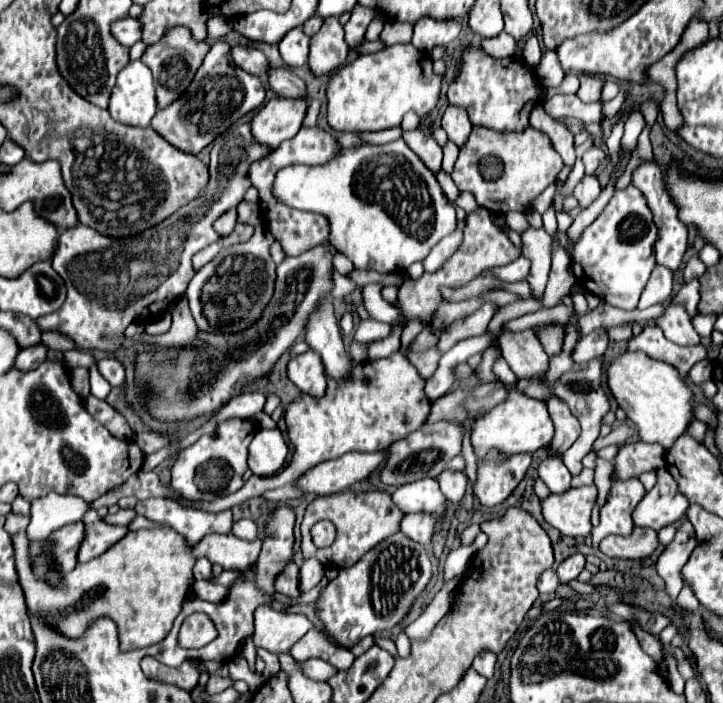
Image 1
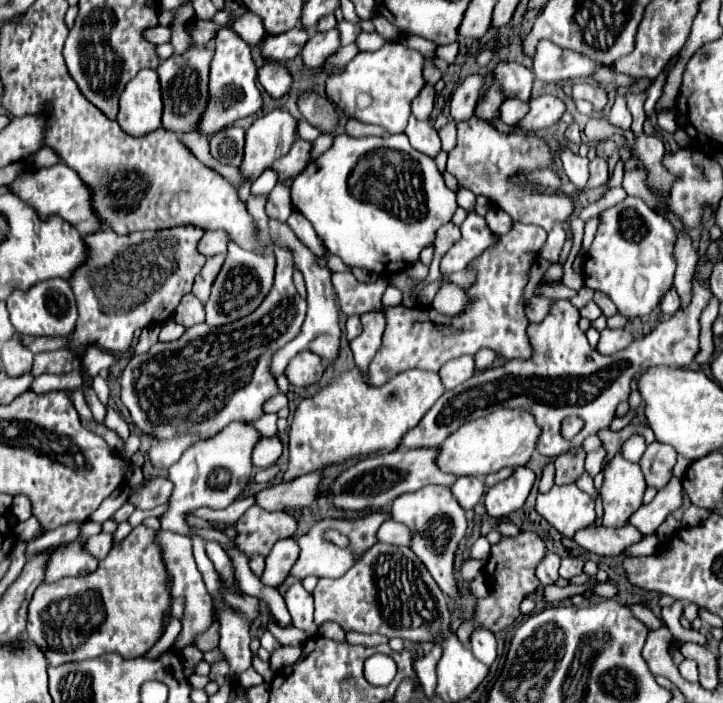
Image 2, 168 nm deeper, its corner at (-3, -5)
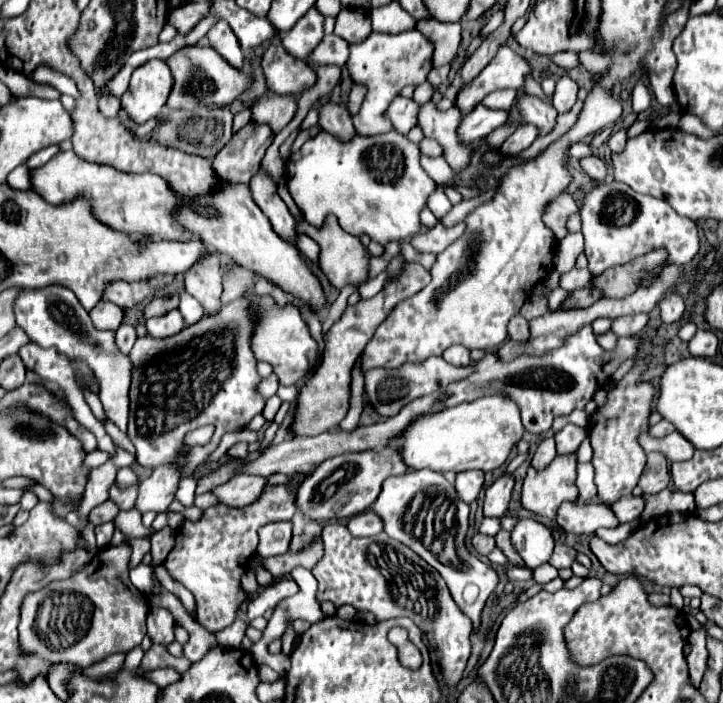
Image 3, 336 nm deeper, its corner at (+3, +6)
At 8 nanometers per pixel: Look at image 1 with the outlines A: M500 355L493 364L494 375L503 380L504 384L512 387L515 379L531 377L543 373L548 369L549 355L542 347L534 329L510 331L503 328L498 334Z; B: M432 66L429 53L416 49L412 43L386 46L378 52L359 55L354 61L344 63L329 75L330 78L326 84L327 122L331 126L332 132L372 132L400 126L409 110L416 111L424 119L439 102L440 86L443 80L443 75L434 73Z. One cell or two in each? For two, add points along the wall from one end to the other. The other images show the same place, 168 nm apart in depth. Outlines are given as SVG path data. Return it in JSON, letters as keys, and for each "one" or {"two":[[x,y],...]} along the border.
{"A":{"two":[[500,353],[509,366],[516,378]]},"B":"one"}

